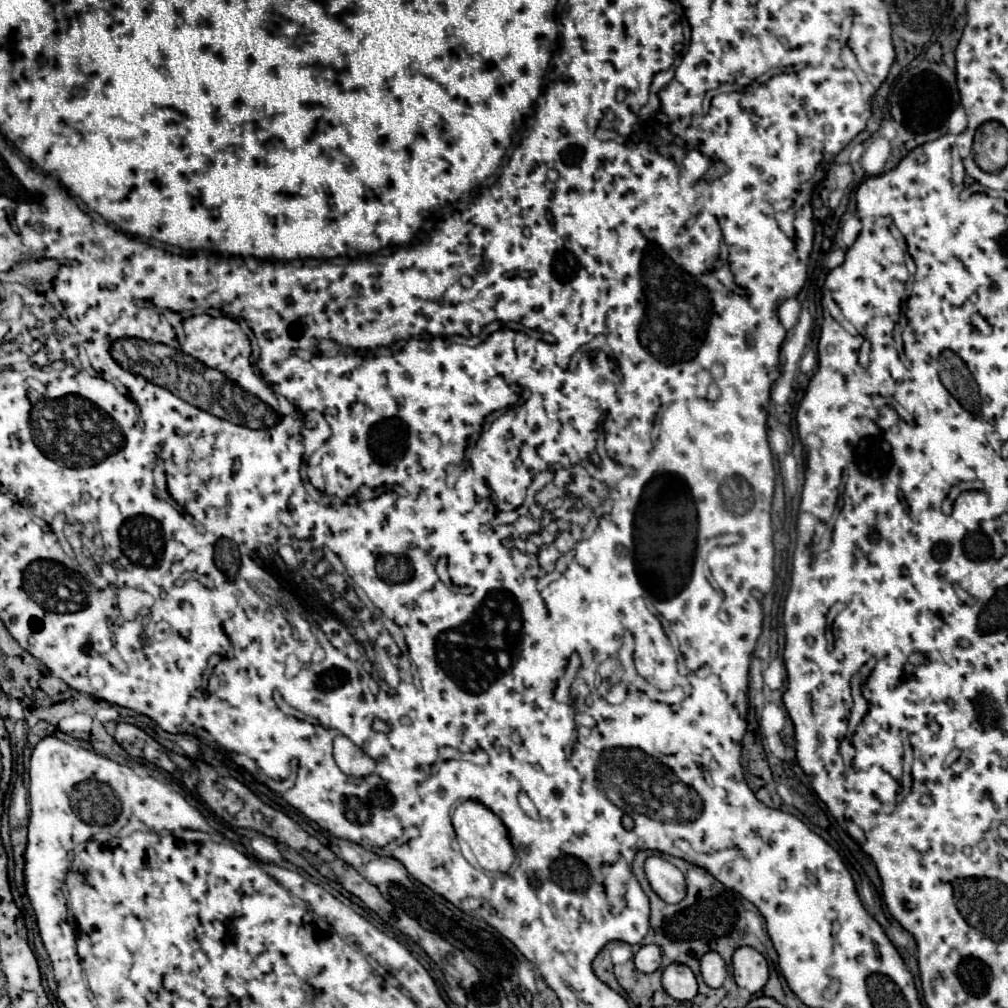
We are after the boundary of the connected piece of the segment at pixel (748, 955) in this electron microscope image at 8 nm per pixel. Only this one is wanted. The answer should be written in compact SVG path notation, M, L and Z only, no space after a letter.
M739 947L733 955L733 977L741 989L757 993L769 979L765 957L753 947Z

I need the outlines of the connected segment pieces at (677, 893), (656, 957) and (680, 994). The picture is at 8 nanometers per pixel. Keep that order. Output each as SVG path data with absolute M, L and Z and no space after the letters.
M651 855L645 861L645 875L651 889L667 903L679 903L685 897L685 879L683 873L665 861L663 857Z
M643 945L633 961L641 973L653 973L661 965L661 949L657 945Z
M671 963L663 971L663 989L677 1001L689 1001L697 995L697 981L687 965Z

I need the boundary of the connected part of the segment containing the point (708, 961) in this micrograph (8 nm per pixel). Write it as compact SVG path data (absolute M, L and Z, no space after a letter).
M711 951L701 959L701 975L703 975L705 985L711 989L717 989L723 985L725 977L727 977L727 965L719 953Z

